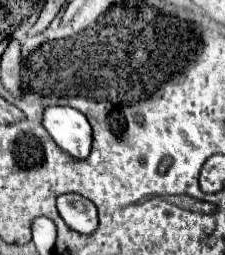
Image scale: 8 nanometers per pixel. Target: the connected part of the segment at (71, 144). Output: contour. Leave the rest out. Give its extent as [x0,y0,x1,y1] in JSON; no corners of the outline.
[44,106,92,160]

